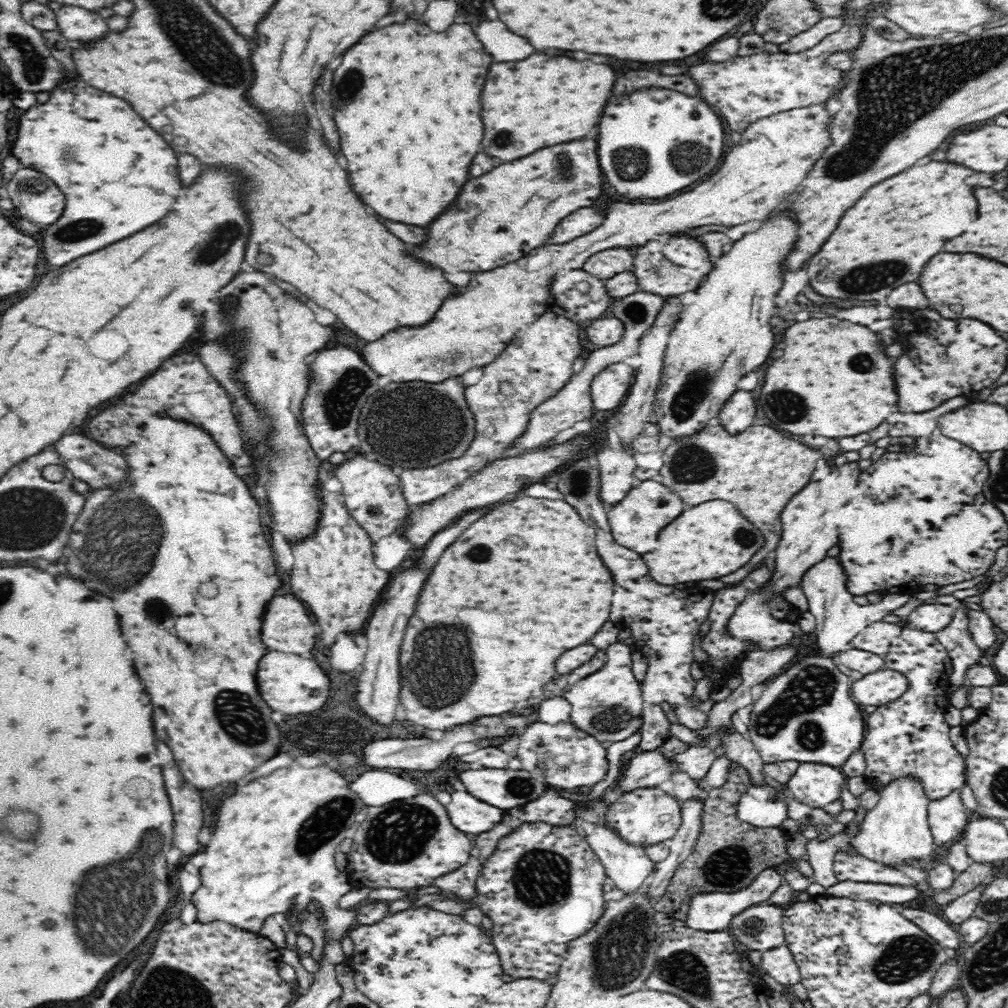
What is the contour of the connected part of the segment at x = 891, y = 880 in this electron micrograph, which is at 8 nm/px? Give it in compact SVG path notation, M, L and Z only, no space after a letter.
M836 852L833 860L833 874L838 881L852 880L854 882L875 882L880 884L915 884L912 879L901 870L886 868L877 862L863 856Z

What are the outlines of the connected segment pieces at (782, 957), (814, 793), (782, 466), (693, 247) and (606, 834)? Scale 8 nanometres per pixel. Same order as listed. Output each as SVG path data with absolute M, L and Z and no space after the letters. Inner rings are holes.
M786 944L772 948L773 950L762 953L761 968L778 984L794 986L801 979L801 974L793 958L792 952Z
M801 762L788 782L788 792L811 808L822 808L836 800L840 786L846 785L847 779L840 767L816 762Z
M716 416L694 434L673 438L661 457L661 483L676 492L686 504L696 506L714 498L728 500L742 512L748 522L752 522L762 532L764 546L758 552L760 556L754 556L746 566L719 578L731 584L745 578L750 570L763 563L770 550L777 547L782 532L781 512L788 500L810 482L816 470L816 460L822 458L822 452L812 450L766 424L750 426L740 434L730 434ZM726 484L728 494L718 494Z
M679 233L682 236L672 236L661 241L651 241L652 244L633 248L633 268L638 277L638 287L660 295L662 298L672 295L681 295L683 292L696 290L712 265L708 262L708 253L704 247L690 234Z
M607 822L591 824L591 831L585 834L585 839L593 848L596 856L601 860L601 863L606 869L607 876L614 879L616 888L622 889L624 893L640 889L648 881L650 874L655 869L653 860L647 855L645 848L642 845L630 843Z

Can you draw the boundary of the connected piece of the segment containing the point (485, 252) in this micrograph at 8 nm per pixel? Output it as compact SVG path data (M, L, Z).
M578 140L578 142L572 142L572 144L560 144L560 146L554 146L554 148L544 148L540 152L536 152L534 156L528 156L528 158L522 158L522 160L514 160L514 162L508 162L508 164L496 164L496 166L490 171L486 172L476 178L476 180L470 180L464 184L464 188L458 192L458 196L454 198L452 206L448 210L444 210L442 214L438 214L428 226L426 226L426 240L422 244L406 244L406 254L430 268L438 268L446 274L456 274L456 272L488 272L493 268L499 266L508 265L516 262L520 258L529 254L529 252L536 247L547 244L547 240L550 238L556 226L560 224L560 220L563 220L568 214L575 212L580 208L592 207L595 200L602 193L602 178L600 178L600 167L598 164L597 146L594 140Z

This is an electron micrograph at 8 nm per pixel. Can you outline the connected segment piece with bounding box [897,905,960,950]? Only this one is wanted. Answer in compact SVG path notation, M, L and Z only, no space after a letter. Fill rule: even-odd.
M897 907L900 913L919 926L926 934L929 934L936 942L943 947L958 949L960 938L958 932L950 922L941 919L940 916L912 907Z

